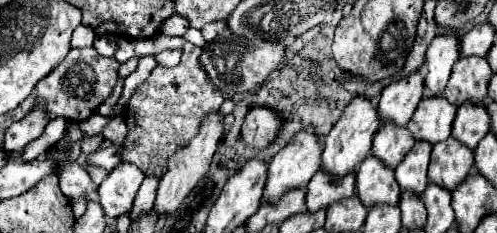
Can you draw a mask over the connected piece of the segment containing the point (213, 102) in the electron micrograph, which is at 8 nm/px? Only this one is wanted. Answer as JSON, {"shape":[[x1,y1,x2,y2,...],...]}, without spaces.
{"shape":[[186,43,182,49,182,61,172,67,154,67,150,77,134,91,128,105,128,135,124,161,134,163,144,175,164,175,166,163,172,153,184,147,192,137,198,135,202,119,216,113,224,101,222,93,208,81,204,67,200,65,202,47]]}

